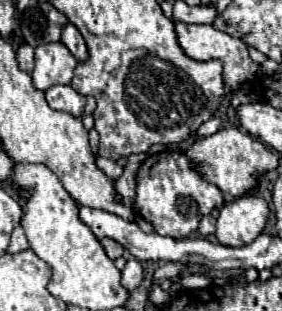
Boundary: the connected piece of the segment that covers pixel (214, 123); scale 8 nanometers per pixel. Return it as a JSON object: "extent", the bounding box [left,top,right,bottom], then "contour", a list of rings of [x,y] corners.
{"extent":[198,117,222,137],"contour":[[[212,117],[210,121],[206,121],[206,123],[200,125],[200,129],[198,129],[198,137],[212,135],[212,133],[216,133],[220,127],[222,127],[222,119],[220,119],[220,117]]]}

